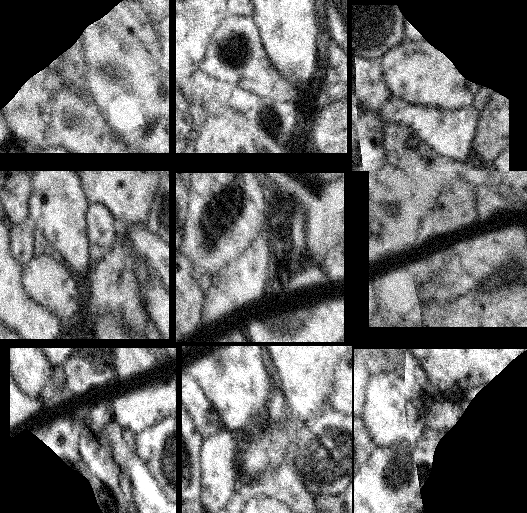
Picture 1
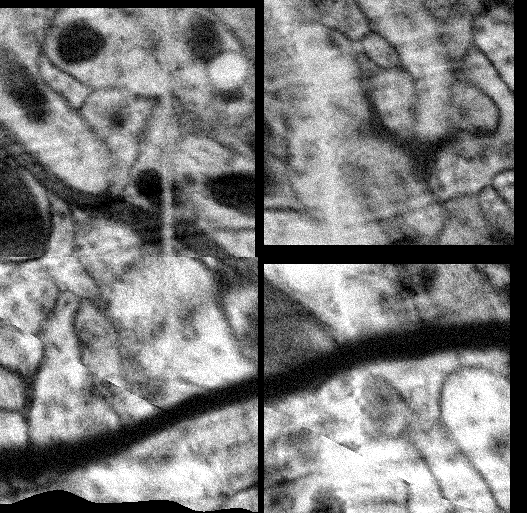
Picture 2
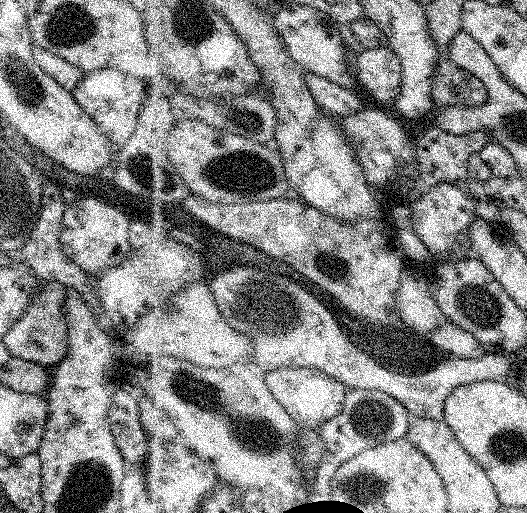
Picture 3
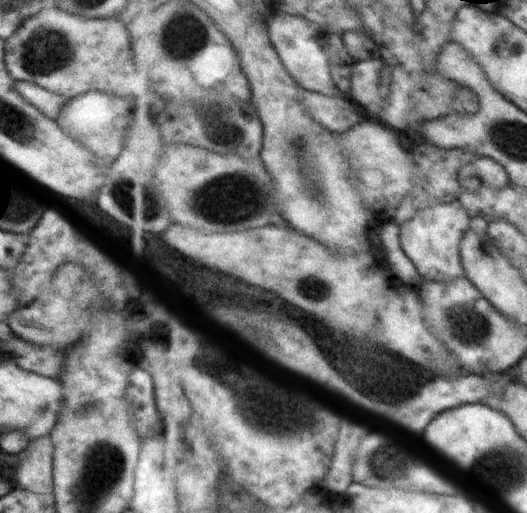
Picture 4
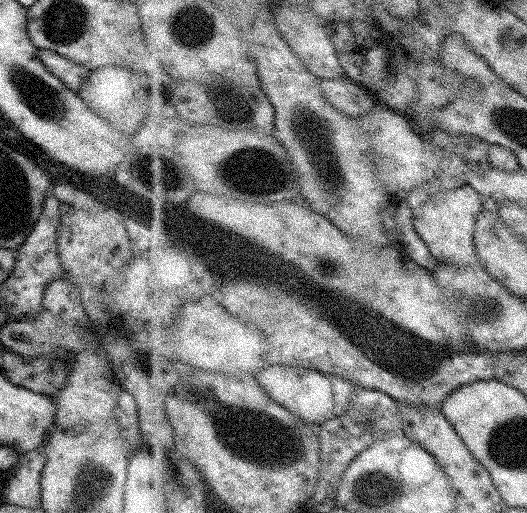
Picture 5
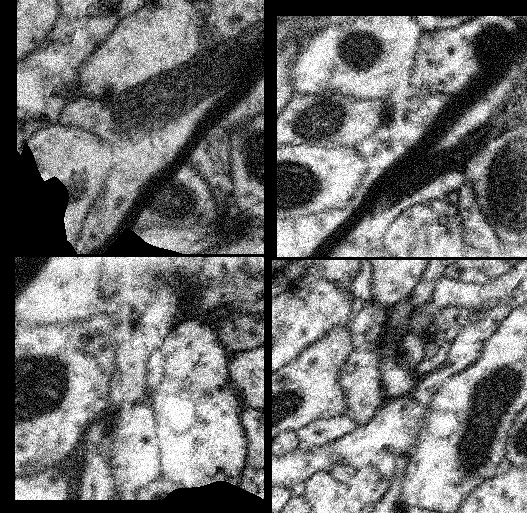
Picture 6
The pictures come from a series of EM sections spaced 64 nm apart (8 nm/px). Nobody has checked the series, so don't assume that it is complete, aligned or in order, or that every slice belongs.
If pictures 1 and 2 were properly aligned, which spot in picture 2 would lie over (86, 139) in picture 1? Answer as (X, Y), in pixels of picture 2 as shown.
(270, 33)

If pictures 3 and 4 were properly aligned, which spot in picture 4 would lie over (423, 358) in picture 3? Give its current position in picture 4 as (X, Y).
(406, 382)

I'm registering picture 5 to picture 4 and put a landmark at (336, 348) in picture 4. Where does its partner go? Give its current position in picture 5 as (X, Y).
(353, 324)

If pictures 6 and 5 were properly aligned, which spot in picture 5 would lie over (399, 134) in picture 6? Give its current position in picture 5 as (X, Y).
(154, 110)

